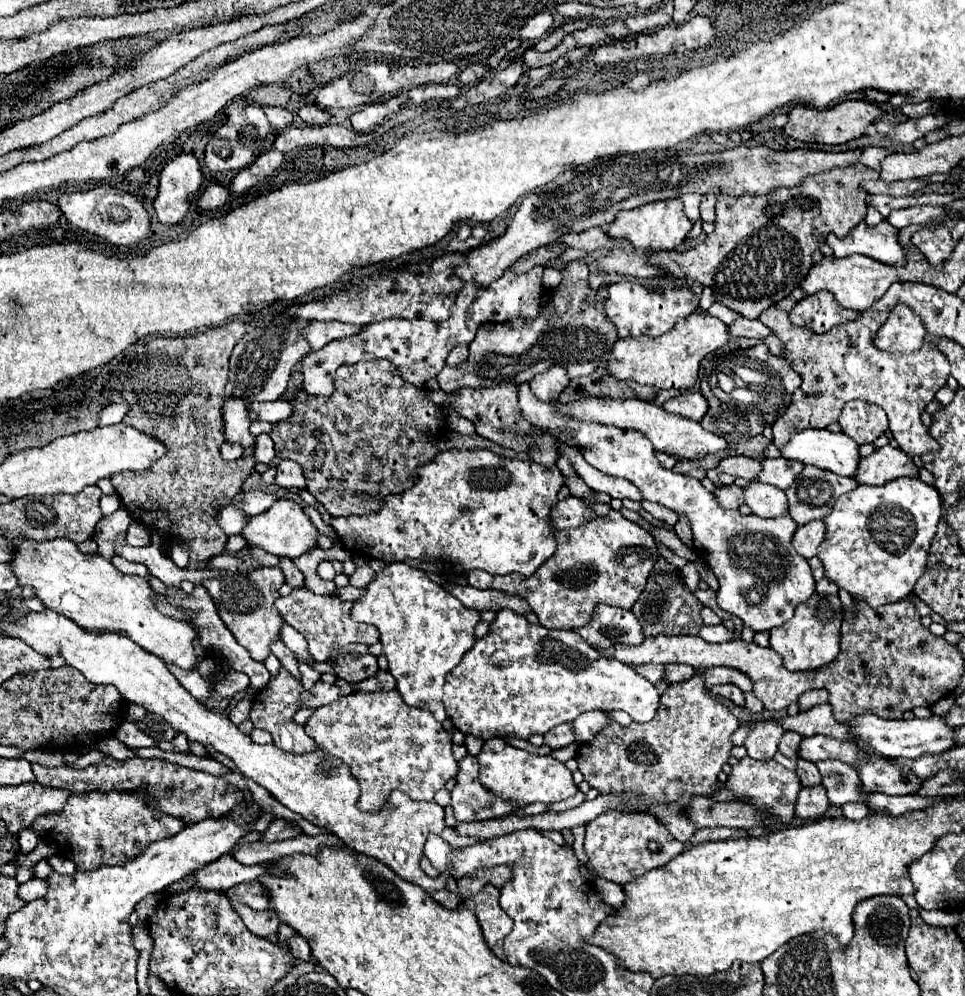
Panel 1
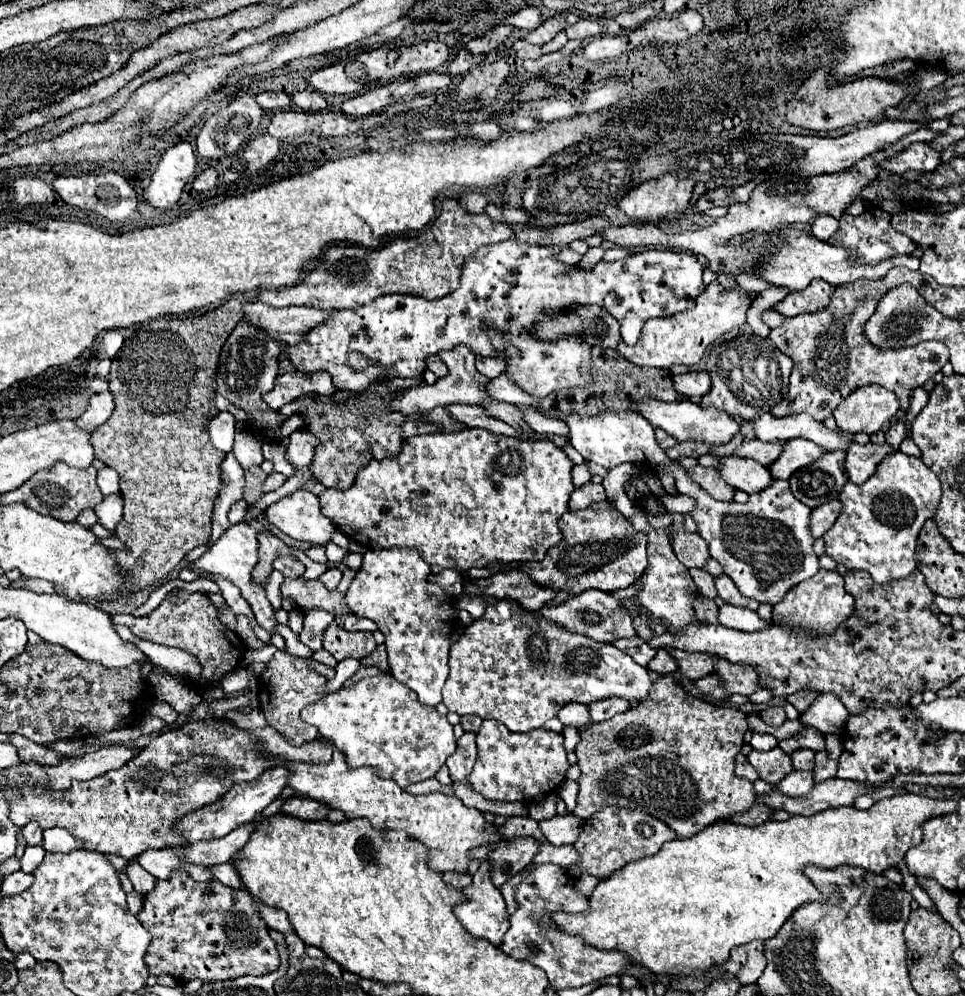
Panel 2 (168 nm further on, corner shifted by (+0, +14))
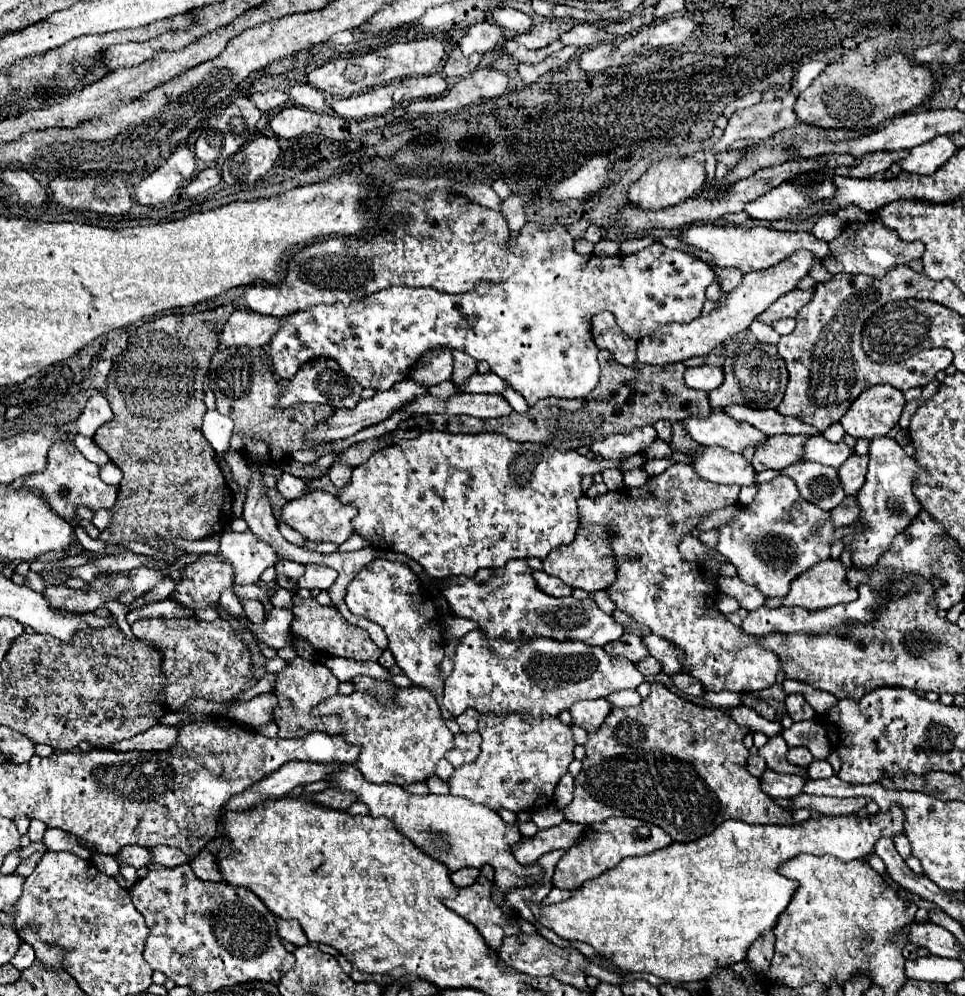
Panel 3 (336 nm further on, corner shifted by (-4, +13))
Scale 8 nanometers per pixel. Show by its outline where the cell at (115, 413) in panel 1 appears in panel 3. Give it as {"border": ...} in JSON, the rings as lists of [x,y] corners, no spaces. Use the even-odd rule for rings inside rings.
{"border":[[[96,393],[94,397],[88,399],[82,415],[68,423],[68,425],[63,425],[60,427],[60,433],[72,433],[72,435],[84,435],[84,437],[94,437],[96,429],[102,427],[104,423],[108,423],[112,419],[112,407],[106,399],[104,393]]]}

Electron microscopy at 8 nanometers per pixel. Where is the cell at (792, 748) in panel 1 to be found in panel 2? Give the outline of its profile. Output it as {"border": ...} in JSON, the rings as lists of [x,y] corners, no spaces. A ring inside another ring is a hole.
{"border":[[[770,706],[770,708],[764,708],[764,710],[760,712],[760,718],[762,718],[768,726],[780,726],[780,724],[786,720],[786,714],[784,714],[784,708]]]}

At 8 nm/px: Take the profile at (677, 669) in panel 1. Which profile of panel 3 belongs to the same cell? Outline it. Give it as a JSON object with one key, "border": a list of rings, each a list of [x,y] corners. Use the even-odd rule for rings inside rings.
{"border":[[[648,655],[646,659],[642,659],[642,661],[638,663],[638,669],[640,669],[646,677],[650,677],[650,675],[656,675],[656,673],[662,671],[662,663],[658,663],[658,659],[654,659],[652,655]]]}

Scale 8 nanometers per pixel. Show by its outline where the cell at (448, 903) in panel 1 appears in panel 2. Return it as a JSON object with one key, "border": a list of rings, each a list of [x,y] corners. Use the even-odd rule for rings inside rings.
{"border":[[[447,872],[442,874],[442,880],[446,884],[452,884],[454,888],[462,889],[472,883],[472,876],[468,873]]]}

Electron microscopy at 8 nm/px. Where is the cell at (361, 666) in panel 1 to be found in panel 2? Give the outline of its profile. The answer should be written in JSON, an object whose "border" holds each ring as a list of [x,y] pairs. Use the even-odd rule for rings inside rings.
{"border":[[[332,622],[324,630],[322,642],[324,642],[324,650],[328,650],[336,660],[344,660],[344,658],[362,660],[376,648],[374,636],[370,632],[348,632],[338,628],[336,622]]]}

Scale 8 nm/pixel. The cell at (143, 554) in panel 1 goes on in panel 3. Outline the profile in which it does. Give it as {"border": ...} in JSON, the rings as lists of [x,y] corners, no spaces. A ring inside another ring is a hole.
{"border":[[[224,531],[220,541],[222,543],[220,543],[218,557],[234,567],[236,585],[258,583],[264,569],[280,561],[266,543],[258,541],[258,537],[252,535],[252,531],[246,533]]]}

